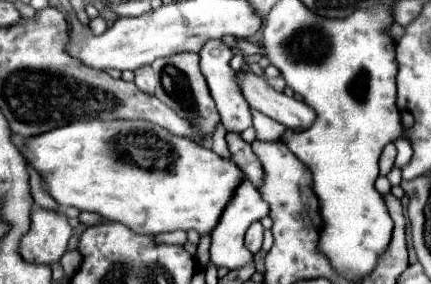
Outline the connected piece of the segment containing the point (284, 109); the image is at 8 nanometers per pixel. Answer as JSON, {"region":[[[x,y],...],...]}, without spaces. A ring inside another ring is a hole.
{"region":[[[236,71],[236,83],[242,97],[248,101],[252,109],[276,119],[288,129],[308,129],[312,125],[312,107],[308,107],[304,101],[274,91],[264,77],[256,73]]]}

